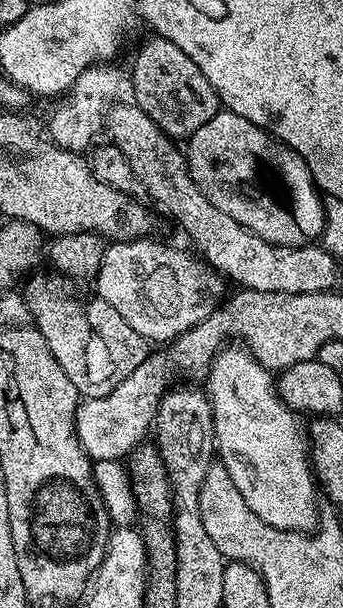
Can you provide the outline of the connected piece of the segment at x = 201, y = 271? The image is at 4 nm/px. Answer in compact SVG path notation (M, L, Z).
M148 236L134 238L131 242L112 241L103 251L99 273L94 275L93 283L99 289L96 290L98 297L113 304L129 328L146 338L148 343L167 344L207 317L207 302L222 292L225 282L194 253L174 250L153 239Z

